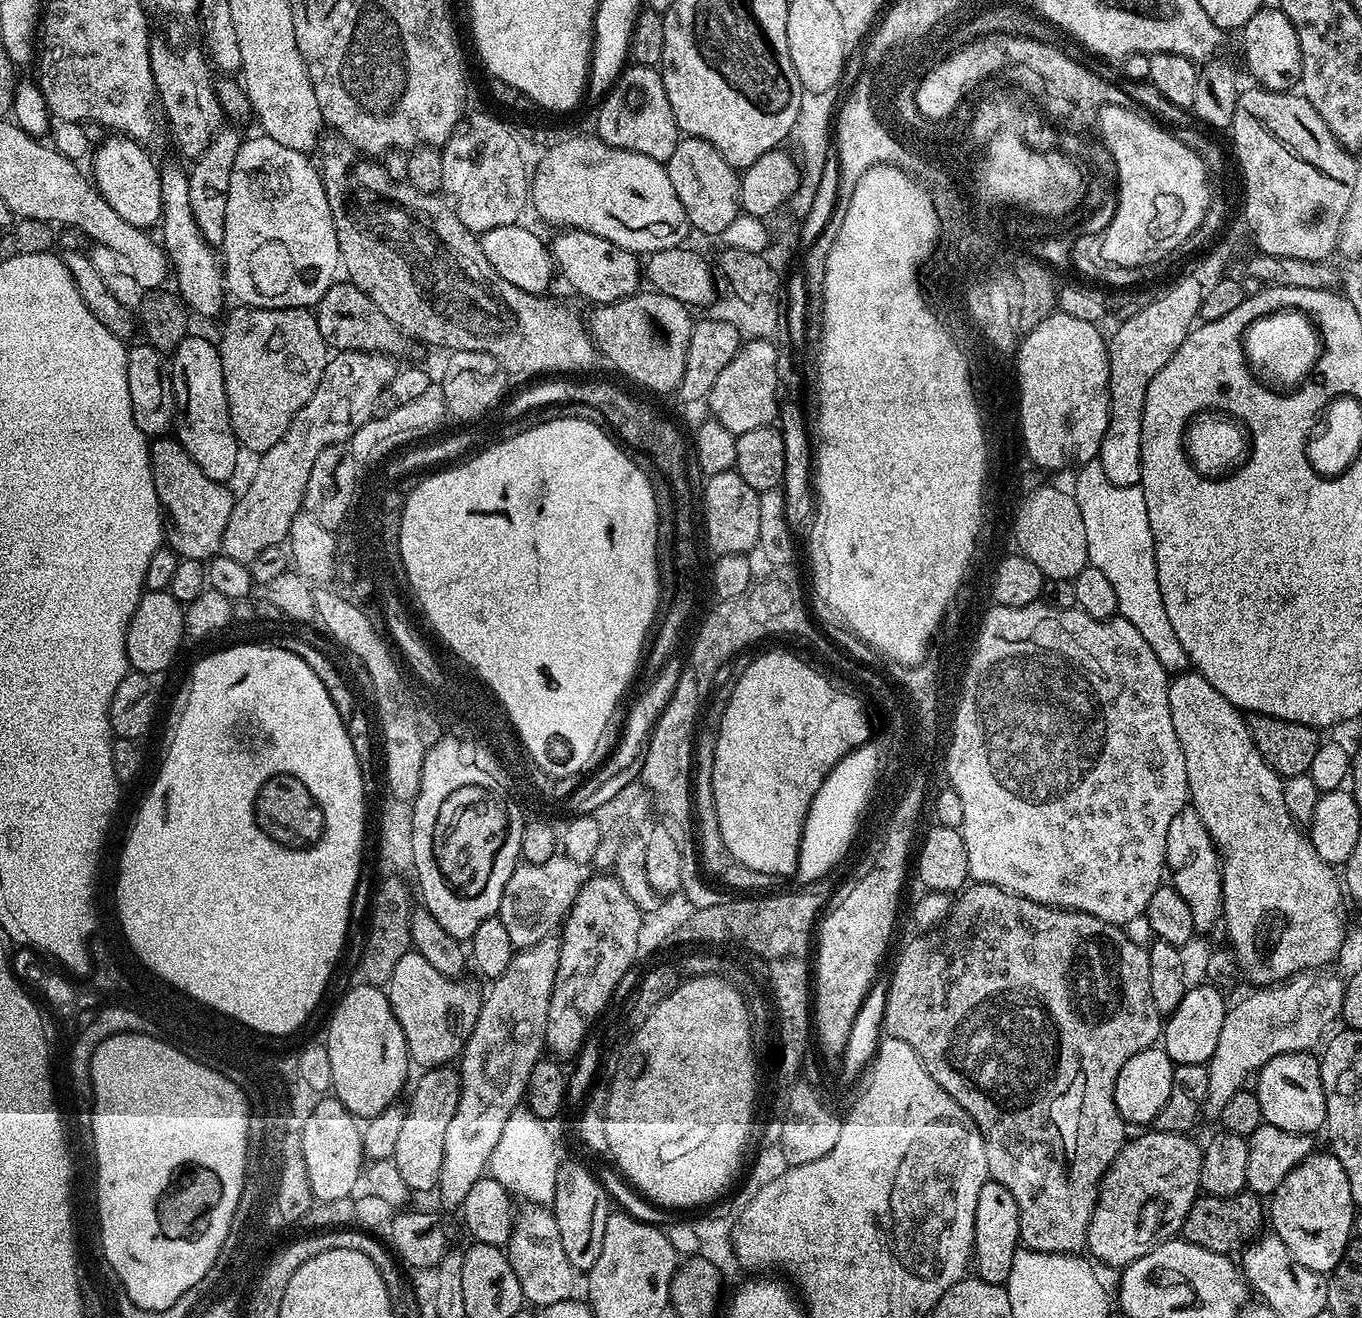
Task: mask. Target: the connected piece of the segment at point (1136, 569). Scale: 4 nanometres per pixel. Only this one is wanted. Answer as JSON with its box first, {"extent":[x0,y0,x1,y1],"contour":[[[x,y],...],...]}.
{"extent":[1070,459,1189,674],"contour":[[[1099,459],[1079,465],[1076,474],[1076,485],[1071,485],[1070,491],[1078,502],[1078,510],[1082,510],[1082,522],[1086,525],[1088,562],[1091,567],[1102,570],[1110,586],[1114,586],[1119,619],[1130,622],[1130,626],[1142,634],[1150,650],[1154,650],[1158,662],[1162,662],[1170,674],[1189,671],[1186,650],[1182,650],[1182,642],[1178,642],[1178,634],[1174,634],[1174,626],[1170,626],[1166,606],[1162,606],[1154,534],[1150,534],[1150,518],[1146,514],[1143,488],[1114,486],[1114,482],[1106,478]]]}

